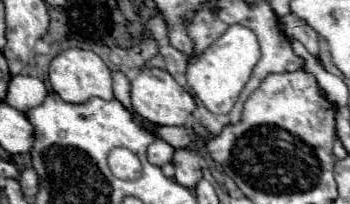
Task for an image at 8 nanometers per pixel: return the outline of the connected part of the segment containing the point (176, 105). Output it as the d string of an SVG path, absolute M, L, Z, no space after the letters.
M143 68L131 80L131 100L133 100L135 112L143 120L147 120L151 124L165 124L165 126L187 124L191 120L191 114L197 108L193 96L185 88L181 88L167 70L159 70L159 68Z

